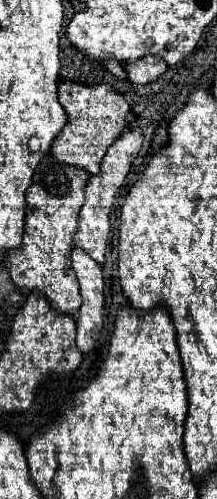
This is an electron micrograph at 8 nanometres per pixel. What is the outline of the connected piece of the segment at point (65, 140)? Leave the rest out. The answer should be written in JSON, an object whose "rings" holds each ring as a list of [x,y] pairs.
{"rings":[[[73,81],[59,83],[59,103],[63,105],[69,121],[53,141],[51,155],[63,163],[81,167],[91,175],[99,173],[99,165],[107,147],[129,127],[125,119],[129,113],[129,103],[111,85],[83,85]]]}

